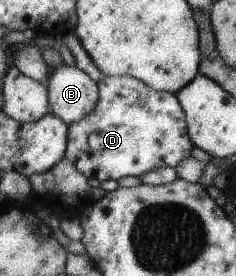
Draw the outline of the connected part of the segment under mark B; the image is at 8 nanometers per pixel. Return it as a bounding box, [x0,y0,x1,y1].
[47,63,99,126]

